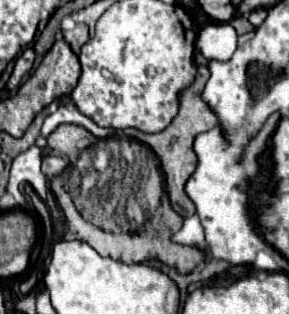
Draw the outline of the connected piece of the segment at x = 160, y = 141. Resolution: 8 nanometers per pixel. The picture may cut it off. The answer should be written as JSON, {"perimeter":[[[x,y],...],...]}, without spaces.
{"perimeter":[[[201,65],[199,71],[197,71],[197,77],[195,77],[195,83],[193,83],[189,89],[185,89],[185,91],[181,93],[181,97],[179,97],[179,105],[181,105],[181,107],[179,107],[177,117],[175,117],[161,133],[149,135],[149,133],[141,133],[139,129],[131,129],[131,127],[123,131],[127,137],[133,137],[133,139],[137,139],[137,141],[141,141],[141,143],[147,143],[147,145],[159,155],[161,165],[163,165],[163,171],[165,171],[167,193],[169,193],[171,205],[173,205],[173,209],[183,209],[183,211],[181,211],[183,217],[191,217],[191,215],[195,213],[195,205],[193,205],[193,201],[191,201],[191,199],[187,197],[187,193],[185,193],[185,183],[187,183],[187,179],[189,179],[189,177],[195,173],[195,169],[197,169],[197,155],[195,155],[195,151],[193,151],[193,139],[195,139],[195,135],[199,135],[199,133],[203,133],[203,131],[209,131],[209,129],[213,129],[213,127],[219,123],[217,115],[215,115],[215,113],[209,109],[209,105],[201,99],[201,91],[203,91],[207,79],[209,79],[209,69],[207,69],[205,65]]]}

